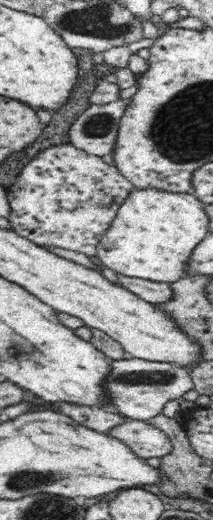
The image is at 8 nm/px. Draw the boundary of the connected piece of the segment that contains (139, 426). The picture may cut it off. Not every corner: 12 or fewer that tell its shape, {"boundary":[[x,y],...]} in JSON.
{"boundary":[[131,419],[108,434],[143,459],[173,451],[169,436],[150,422]]}

